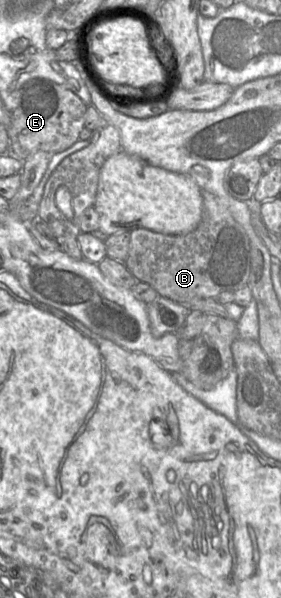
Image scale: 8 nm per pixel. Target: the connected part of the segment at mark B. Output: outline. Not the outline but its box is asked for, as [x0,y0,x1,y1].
[125,190,251,306]

